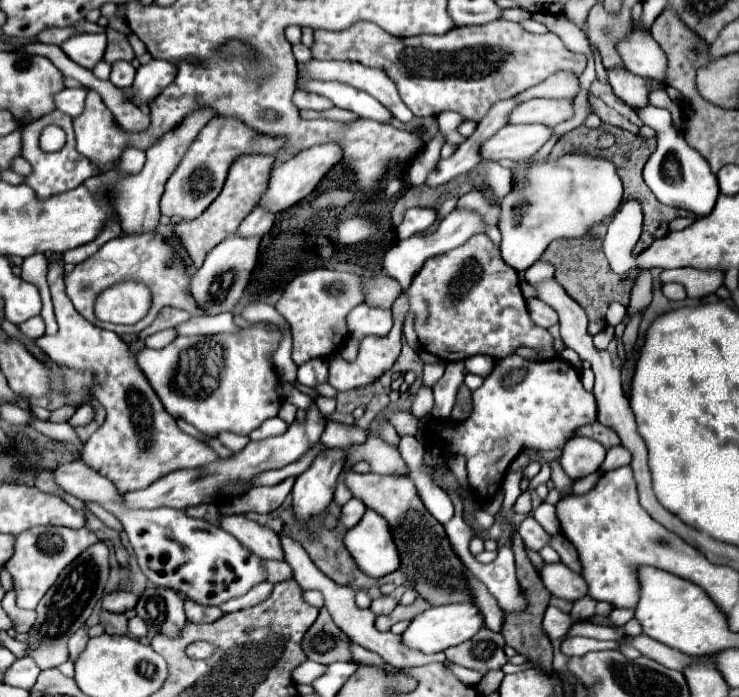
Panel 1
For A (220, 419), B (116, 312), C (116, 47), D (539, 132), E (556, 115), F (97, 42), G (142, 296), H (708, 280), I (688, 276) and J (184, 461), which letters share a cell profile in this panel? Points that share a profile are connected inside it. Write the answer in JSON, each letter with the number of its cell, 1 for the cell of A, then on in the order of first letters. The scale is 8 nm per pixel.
{"A":1,"B":2,"C":3,"D":4,"E":5,"F":6,"G":2,"H":7,"I":7,"J":8}

